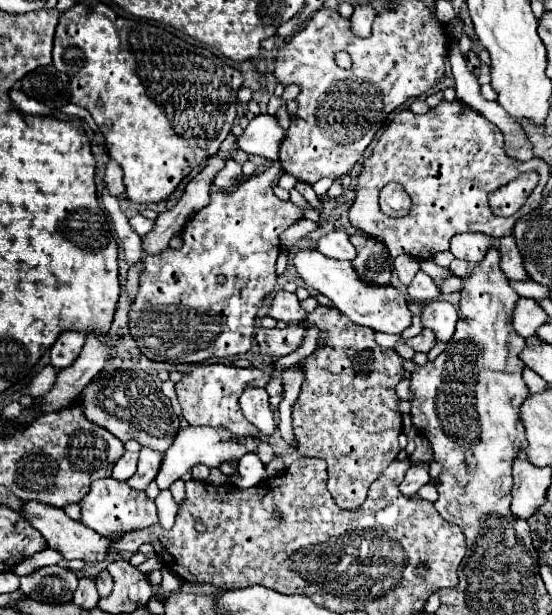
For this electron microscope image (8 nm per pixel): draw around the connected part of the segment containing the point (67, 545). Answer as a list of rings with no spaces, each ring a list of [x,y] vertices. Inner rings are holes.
[[[24,501],[20,507],[20,515],[22,519],[34,527],[36,531],[42,533],[42,537],[48,541],[50,547],[62,551],[64,559],[72,561],[72,559],[84,559],[86,563],[94,563],[94,561],[102,561],[108,553],[108,539],[102,535],[96,535],[96,531],[84,527],[80,521],[70,519],[62,509],[52,507],[52,505],[44,505],[44,503],[36,503],[36,501]]]

